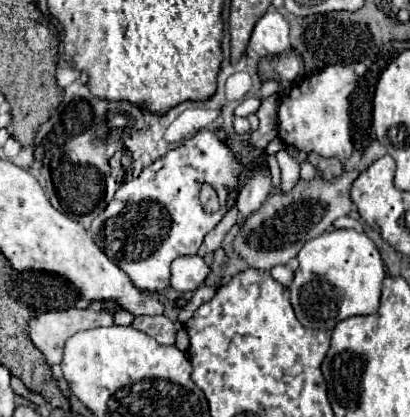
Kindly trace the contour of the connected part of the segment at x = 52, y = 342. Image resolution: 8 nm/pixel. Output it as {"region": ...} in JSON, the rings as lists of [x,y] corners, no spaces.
{"region":[[[59,310],[45,312],[29,322],[29,338],[45,354],[49,366],[59,364],[63,358],[63,346],[79,330],[97,326],[113,326],[113,314],[107,310]]]}

